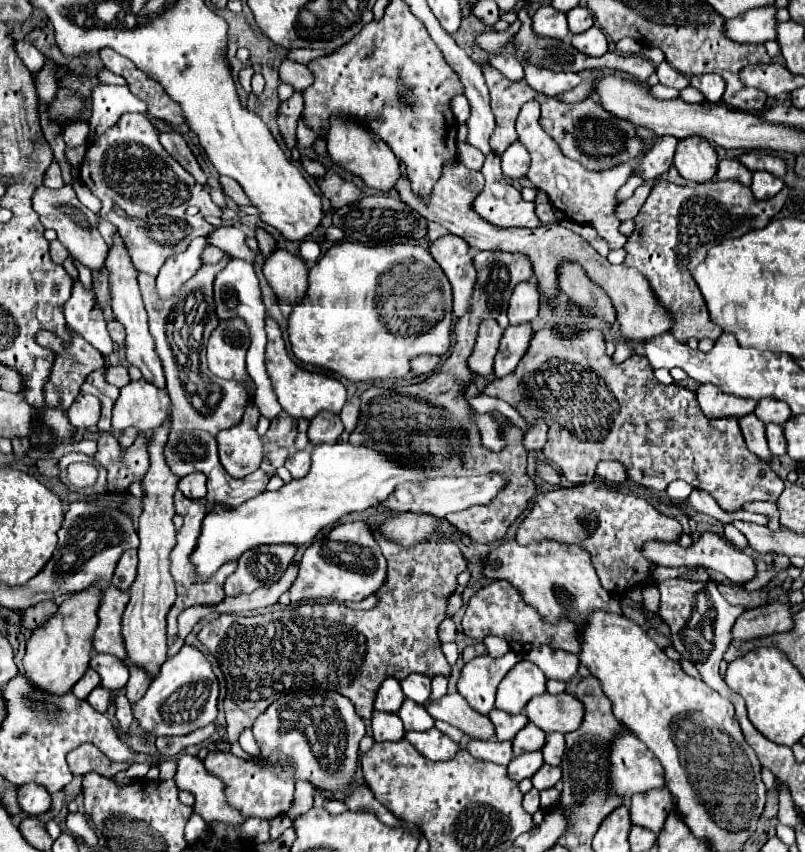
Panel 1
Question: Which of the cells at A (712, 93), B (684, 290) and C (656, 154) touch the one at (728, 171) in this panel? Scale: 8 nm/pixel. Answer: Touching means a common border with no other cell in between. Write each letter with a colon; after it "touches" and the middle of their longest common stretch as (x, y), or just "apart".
A: apart
B: touches (733, 180)
C: apart

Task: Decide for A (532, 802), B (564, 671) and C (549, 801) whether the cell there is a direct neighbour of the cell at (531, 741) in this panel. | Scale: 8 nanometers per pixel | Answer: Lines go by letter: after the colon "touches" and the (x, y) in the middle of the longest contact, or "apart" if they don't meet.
A: apart
B: apart
C: apart

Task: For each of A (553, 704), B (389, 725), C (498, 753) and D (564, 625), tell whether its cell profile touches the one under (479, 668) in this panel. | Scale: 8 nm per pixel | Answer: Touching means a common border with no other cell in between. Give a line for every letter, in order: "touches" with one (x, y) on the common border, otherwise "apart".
A: apart
B: apart
C: apart
D: touches (517, 652)

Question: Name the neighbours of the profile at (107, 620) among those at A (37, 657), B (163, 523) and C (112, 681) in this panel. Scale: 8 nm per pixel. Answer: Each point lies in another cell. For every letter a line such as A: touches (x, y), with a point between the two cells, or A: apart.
A: touches (98, 619)
B: touches (121, 626)
C: touches (111, 654)

